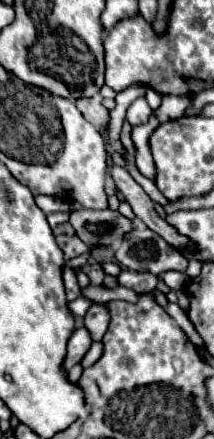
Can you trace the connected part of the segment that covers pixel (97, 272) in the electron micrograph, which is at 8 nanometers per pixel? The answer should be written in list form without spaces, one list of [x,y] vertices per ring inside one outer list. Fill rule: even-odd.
[[[96,263],[93,265],[86,265],[81,267],[79,270],[86,273],[90,279],[91,285],[101,286],[105,274],[103,272],[102,266],[100,263]]]

